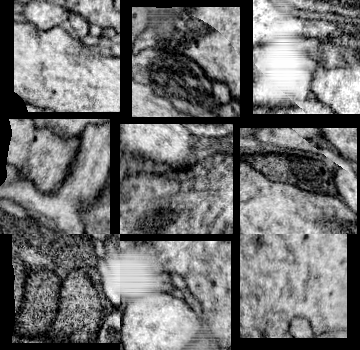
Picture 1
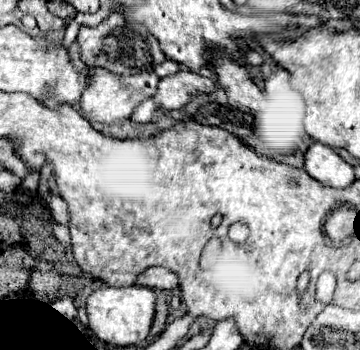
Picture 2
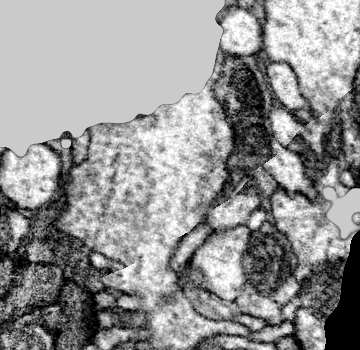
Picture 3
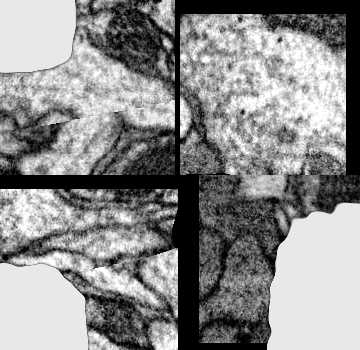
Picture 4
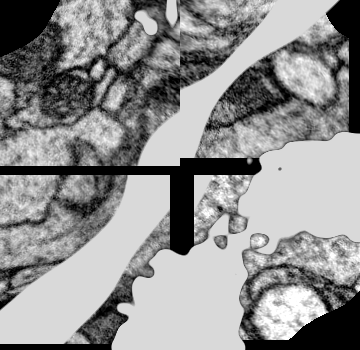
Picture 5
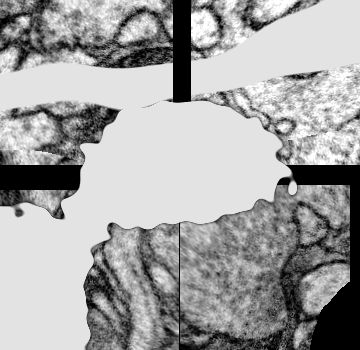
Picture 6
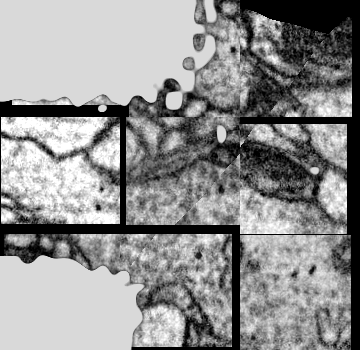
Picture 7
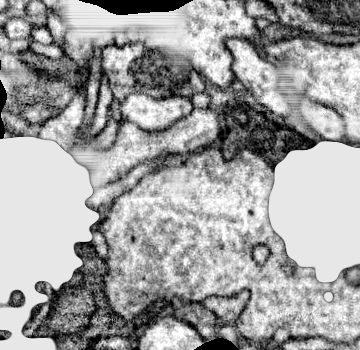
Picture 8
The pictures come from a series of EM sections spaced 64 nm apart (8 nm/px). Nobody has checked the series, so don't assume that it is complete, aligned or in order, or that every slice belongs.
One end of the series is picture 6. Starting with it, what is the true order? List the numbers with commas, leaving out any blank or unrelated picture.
6, 8, 3, 2, 7, 5, 1, 4

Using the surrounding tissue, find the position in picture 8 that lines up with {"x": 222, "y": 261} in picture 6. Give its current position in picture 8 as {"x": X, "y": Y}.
{"x": 165, "y": 234}

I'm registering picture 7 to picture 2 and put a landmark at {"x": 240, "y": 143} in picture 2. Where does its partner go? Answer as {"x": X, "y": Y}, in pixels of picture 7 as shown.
{"x": 246, "y": 181}

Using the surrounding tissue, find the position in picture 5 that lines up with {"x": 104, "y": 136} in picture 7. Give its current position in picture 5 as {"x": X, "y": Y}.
{"x": 66, "y": 161}

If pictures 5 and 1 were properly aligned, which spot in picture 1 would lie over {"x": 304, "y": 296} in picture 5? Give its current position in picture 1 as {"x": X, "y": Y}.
{"x": 175, "y": 317}

